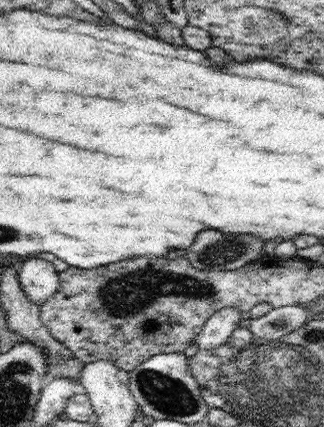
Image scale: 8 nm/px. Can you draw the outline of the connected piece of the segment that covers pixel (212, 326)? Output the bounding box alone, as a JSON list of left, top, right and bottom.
[195,308,244,349]

